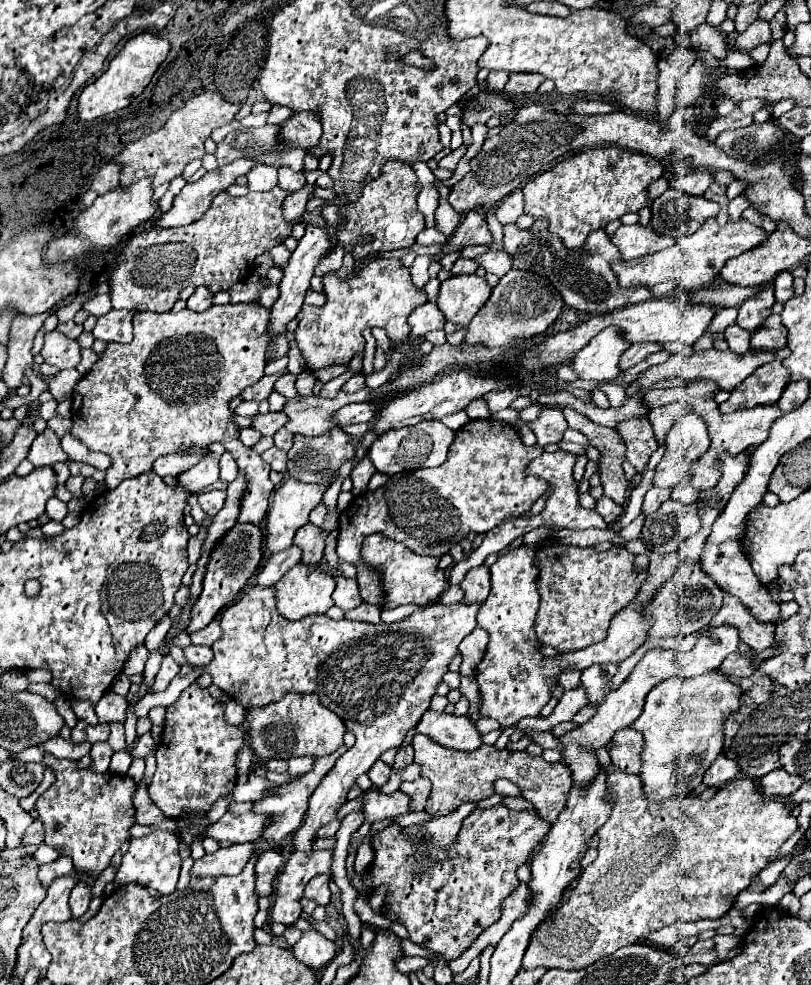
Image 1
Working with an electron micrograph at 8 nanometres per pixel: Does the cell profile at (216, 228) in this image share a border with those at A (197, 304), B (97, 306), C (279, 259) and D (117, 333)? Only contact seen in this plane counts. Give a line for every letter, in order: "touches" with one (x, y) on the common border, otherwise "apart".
A: touches (206, 288)
B: touches (110, 300)
C: touches (273, 246)
D: touches (122, 309)

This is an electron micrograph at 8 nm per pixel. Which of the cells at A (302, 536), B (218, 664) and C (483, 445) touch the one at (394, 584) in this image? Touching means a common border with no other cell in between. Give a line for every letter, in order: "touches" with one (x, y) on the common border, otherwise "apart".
A: apart
B: touches (430, 603)
C: touches (394, 540)

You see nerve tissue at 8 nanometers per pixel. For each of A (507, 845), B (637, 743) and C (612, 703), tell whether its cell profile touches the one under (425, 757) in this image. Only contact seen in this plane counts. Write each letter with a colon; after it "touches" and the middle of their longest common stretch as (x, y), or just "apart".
A: touches (540, 817)
B: apart
C: touches (570, 770)

